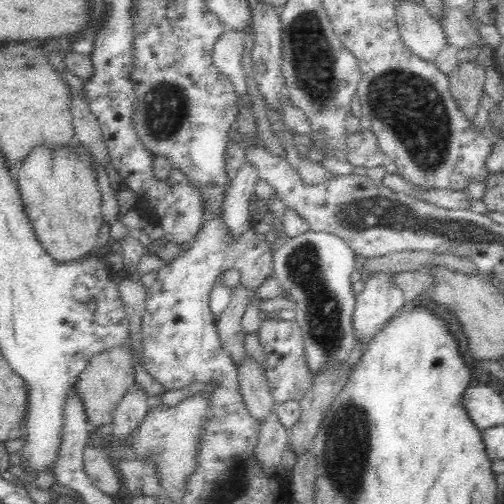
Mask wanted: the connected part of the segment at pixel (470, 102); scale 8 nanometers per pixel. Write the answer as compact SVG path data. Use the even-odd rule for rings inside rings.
M469 63L464 68L454 67L448 75L451 95L468 120L476 116L484 93L485 76L484 67L478 63Z

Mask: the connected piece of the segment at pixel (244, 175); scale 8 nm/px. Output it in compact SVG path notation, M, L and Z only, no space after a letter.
M244 162L230 181L223 198L223 223L232 237L240 237L251 227L252 217L248 204L253 198L255 184L259 179L257 168L249 162Z

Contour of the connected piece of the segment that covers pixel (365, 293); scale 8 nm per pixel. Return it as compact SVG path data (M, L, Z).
M377 273L365 276L365 286L362 292L356 295L356 308L354 308L352 326L355 340L361 340L363 348L366 347L366 342L372 336L376 336L376 332L380 332L380 328L384 328L384 324L392 321L393 317L396 317L403 308L405 302L404 290L396 287L392 280L394 280L394 273Z

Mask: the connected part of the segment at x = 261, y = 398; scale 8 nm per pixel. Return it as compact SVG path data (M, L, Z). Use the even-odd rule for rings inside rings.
M246 355L238 363L237 378L245 407L252 418L259 423L264 422L277 405L272 398L265 370L262 364Z

